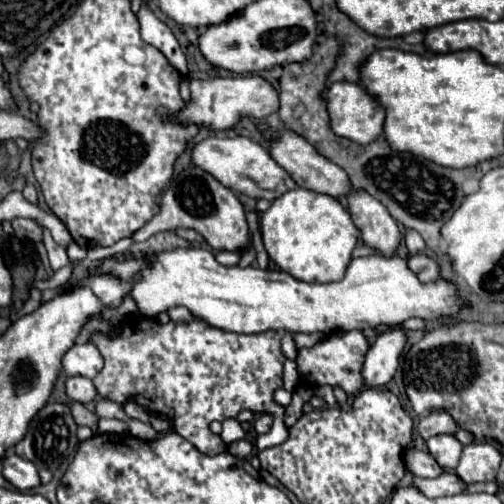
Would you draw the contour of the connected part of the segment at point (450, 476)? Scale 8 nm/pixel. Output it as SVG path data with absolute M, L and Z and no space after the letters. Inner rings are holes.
M443 471L439 477L435 479L423 479L423 477L413 477L411 481L413 487L417 487L423 495L427 497L445 497L445 495L457 495L463 493L463 489L467 487L453 471Z

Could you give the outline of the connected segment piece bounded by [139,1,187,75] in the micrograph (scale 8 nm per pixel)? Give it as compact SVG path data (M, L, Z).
M145 1L141 3L139 25L141 25L141 37L145 39L145 43L157 47L181 75L187 75L187 61L185 61L185 55L183 55L175 35L171 33L169 27L165 27L163 23L159 25L159 21L155 21L155 17L149 11Z

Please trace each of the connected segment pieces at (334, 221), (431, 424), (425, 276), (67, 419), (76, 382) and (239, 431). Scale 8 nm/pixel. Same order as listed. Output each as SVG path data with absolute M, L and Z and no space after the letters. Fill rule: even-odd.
M295 187L277 197L271 207L261 213L261 235L269 259L281 271L289 271L289 275L301 281L331 283L345 275L351 251L359 239L359 229L337 199Z
M433 411L433 413L429 413L429 415L425 415L417 421L415 431L423 441L427 441L429 437L441 435L441 433L451 433L453 435L457 431L457 425L455 425L455 421L449 413Z
M425 253L411 255L407 259L407 265L417 275L417 279L421 279L421 283L433 283L433 281L439 279L439 267L437 267L437 263L431 257L427 257Z
M47 403L41 411L37 411L37 415L31 419L29 429L25 433L25 437L15 445L17 455L21 455L23 459L31 461L37 469L49 469L51 473L57 471L61 467L63 461L67 461L67 457L71 453L75 453L77 449L77 425L73 421L73 415L69 411L69 407L65 403Z
M69 377L67 379L67 395L71 401L79 401L83 405L97 399L97 391L87 377Z
M225 419L223 421L223 431L221 431L221 439L225 443L235 443L239 439L245 437L245 431L241 427L241 423L237 419Z

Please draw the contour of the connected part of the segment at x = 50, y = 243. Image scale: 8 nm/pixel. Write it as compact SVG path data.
M42 227L43 229L43 243L48 252L50 266L54 271L58 271L60 268L68 263L68 256L66 249L57 245L48 229Z

